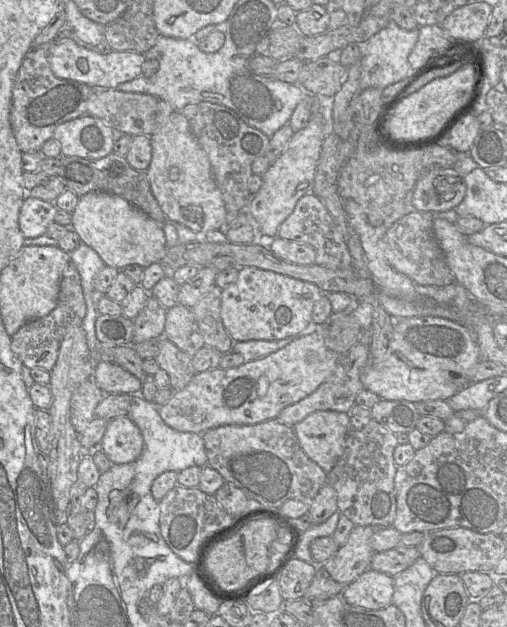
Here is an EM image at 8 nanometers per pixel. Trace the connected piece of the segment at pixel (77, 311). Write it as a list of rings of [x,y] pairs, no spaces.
[[[70,261],[60,280],[56,307],[46,316],[26,322],[11,336],[11,348],[27,368],[42,368],[50,372],[58,359],[59,349],[65,336],[74,328],[82,325],[85,315],[86,303],[81,278]]]

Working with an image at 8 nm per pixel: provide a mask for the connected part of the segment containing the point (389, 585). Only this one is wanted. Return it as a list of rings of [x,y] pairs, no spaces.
[[[369,568],[350,583],[341,595],[350,605],[378,610],[391,604],[393,592],[393,577]]]

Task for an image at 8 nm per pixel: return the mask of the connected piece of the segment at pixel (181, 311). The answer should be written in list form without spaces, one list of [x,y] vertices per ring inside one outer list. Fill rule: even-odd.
[[[177,304],[166,311],[164,337],[186,352],[186,343],[197,328],[197,322],[188,307]]]

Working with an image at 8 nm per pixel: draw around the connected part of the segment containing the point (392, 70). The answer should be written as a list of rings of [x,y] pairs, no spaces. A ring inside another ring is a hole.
[[[390,21],[386,27],[374,34],[365,44],[362,45],[362,56],[360,59],[361,89],[370,87],[385,87],[400,80],[406,79],[411,73],[408,57],[417,43],[419,29],[405,30],[399,27],[394,21]]]

